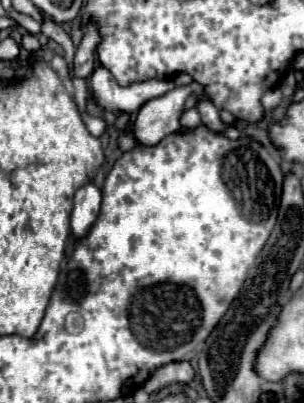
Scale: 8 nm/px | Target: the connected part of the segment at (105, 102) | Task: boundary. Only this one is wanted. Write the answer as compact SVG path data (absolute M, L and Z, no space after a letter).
M97 67L91 75L91 89L95 103L101 109L109 111L123 111L127 115L135 115L143 103L149 99L155 99L159 95L165 95L171 91L175 85L173 81L159 81L159 79L149 79L143 83L133 83L129 87L117 85L109 69Z

